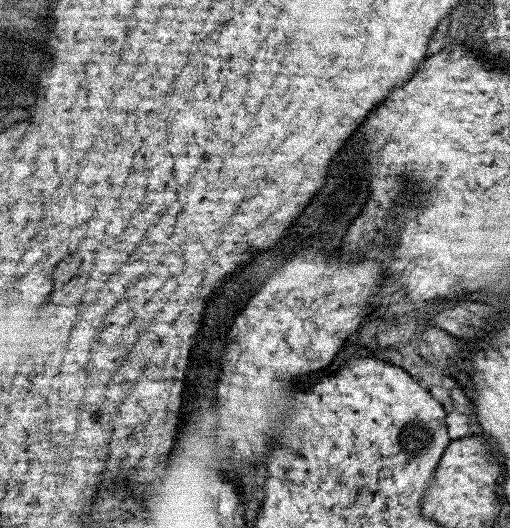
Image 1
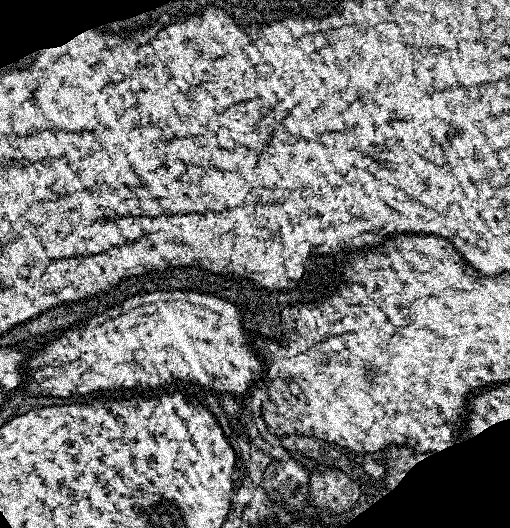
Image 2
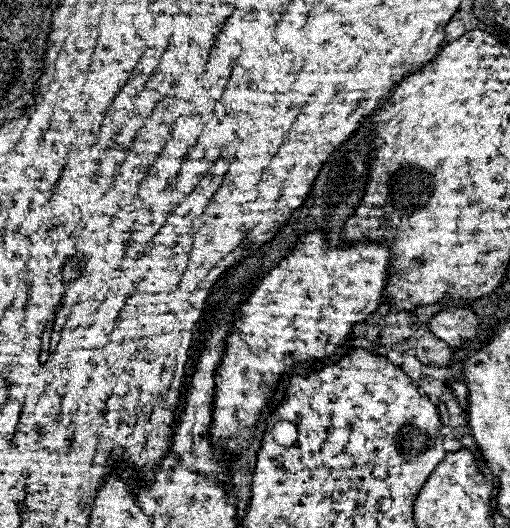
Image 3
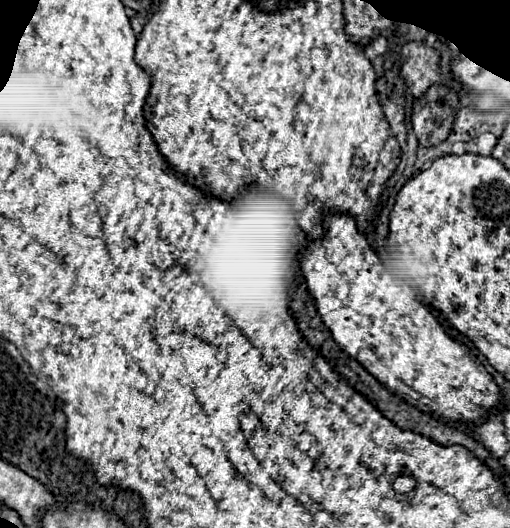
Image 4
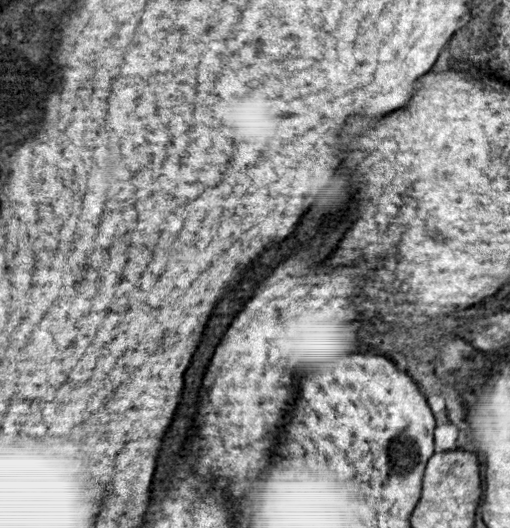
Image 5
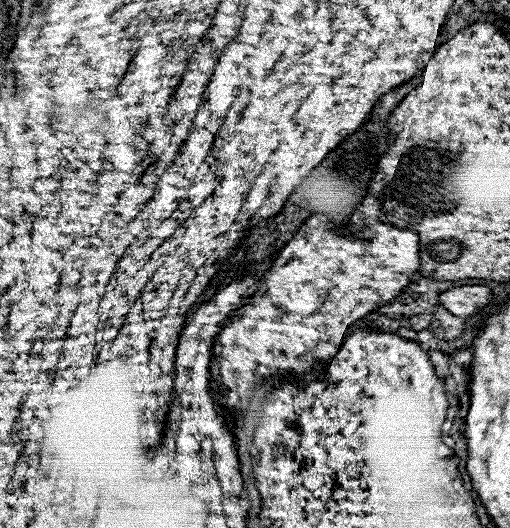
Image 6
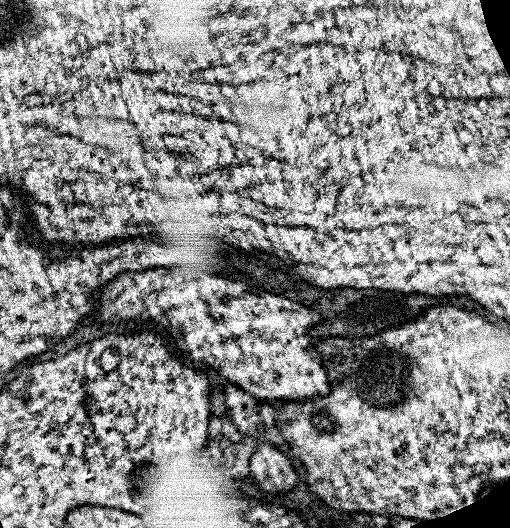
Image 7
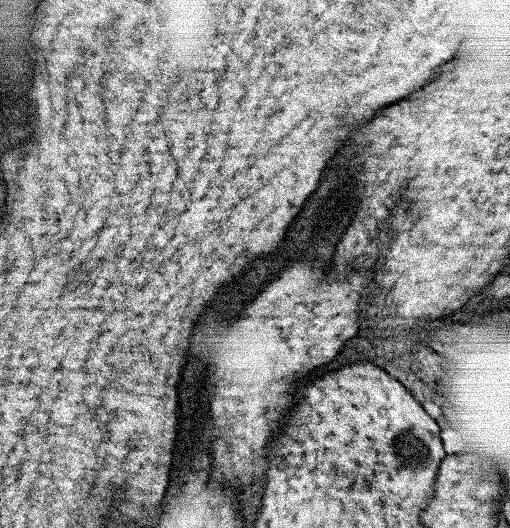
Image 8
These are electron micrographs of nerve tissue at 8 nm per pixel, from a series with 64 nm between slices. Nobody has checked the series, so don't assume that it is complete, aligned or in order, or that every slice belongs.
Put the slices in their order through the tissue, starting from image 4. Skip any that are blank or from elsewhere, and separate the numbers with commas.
4, 2, 5, 8, 1, 3, 7, 6

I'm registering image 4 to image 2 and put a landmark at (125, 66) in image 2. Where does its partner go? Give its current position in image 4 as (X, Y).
(148, 485)

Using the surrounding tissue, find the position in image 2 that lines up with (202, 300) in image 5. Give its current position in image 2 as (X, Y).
(190, 249)

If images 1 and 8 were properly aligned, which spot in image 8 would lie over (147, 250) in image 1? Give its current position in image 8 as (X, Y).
(148, 257)

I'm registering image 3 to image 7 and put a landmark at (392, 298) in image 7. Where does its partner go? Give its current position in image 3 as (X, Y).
(347, 144)

